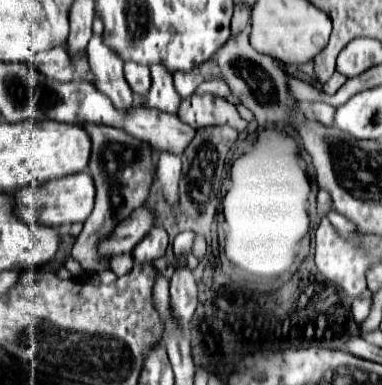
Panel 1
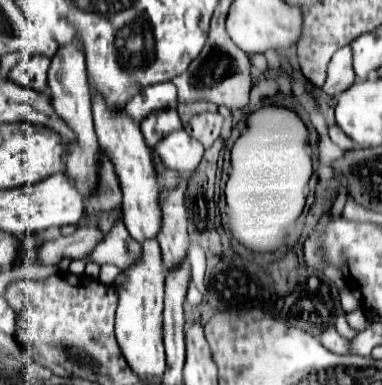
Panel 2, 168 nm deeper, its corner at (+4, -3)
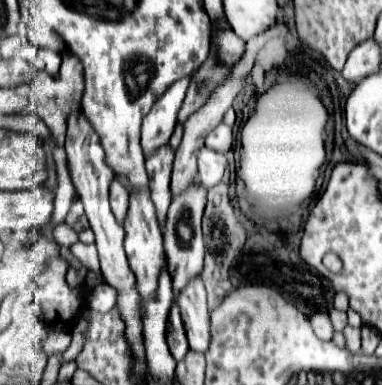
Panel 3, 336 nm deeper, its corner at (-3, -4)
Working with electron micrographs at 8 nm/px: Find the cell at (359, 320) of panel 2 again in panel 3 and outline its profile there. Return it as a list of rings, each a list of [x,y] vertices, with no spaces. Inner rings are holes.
[[[346,326],[344,328],[344,336],[346,336],[346,346],[352,354],[360,352],[360,328],[352,328],[352,326]]]

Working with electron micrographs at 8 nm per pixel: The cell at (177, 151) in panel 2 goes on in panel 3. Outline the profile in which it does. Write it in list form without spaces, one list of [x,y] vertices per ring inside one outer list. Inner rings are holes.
[[[206,146],[198,150],[198,174],[200,174],[200,182],[204,184],[204,188],[212,188],[216,182],[220,182],[226,166],[228,162],[224,154],[214,152]]]

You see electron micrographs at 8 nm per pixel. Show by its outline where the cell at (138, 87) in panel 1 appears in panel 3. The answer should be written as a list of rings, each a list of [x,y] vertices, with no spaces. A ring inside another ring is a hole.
[[[182,78],[168,86],[168,90],[154,102],[152,110],[142,120],[142,148],[152,150],[156,142],[168,142],[178,122],[178,110],[182,106],[190,78]]]

